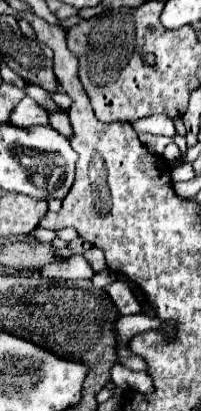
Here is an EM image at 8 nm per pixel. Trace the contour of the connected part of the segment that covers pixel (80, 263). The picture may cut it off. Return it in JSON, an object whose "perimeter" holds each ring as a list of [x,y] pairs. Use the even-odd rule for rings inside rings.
{"perimeter":[[[76,255],[70,257],[68,263],[62,263],[62,267],[44,267],[42,271],[44,277],[52,277],[52,279],[92,279],[94,269],[88,263],[88,259],[84,259],[84,255]]]}

